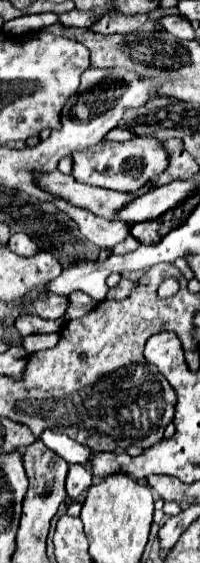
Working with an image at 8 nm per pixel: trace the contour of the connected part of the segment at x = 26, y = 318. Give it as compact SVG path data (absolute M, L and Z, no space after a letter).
M24 313L16 319L16 329L20 331L22 337L26 335L34 335L34 333L60 333L66 325L66 319L56 319L56 321L48 321L30 313Z

